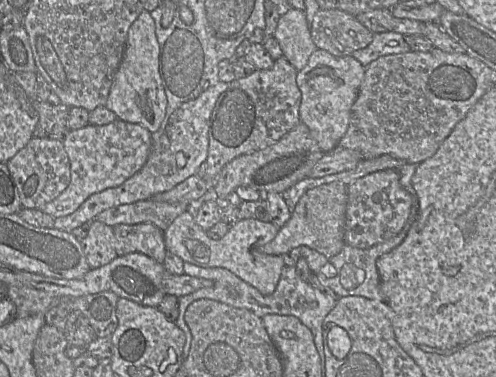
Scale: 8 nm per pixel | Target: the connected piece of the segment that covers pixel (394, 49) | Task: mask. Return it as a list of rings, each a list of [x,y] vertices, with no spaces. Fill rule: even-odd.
[[[393,31],[373,33],[371,43],[360,50],[351,53],[362,66],[367,67],[372,61],[381,56],[400,54],[411,51],[404,36]]]

